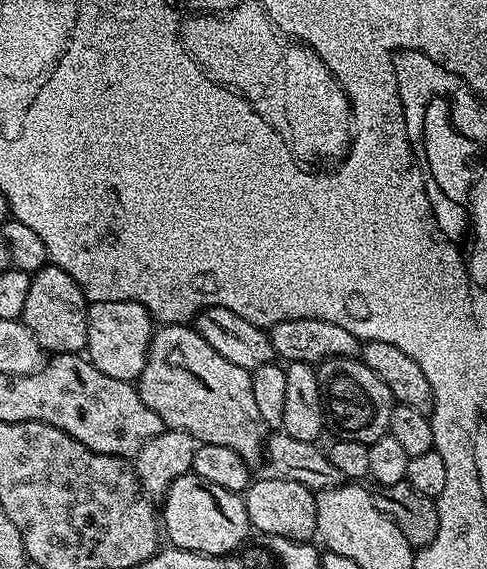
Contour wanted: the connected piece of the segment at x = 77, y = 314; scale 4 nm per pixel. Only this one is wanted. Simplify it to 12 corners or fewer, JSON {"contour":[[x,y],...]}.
{"contour":[[55,264],[33,273],[20,317],[47,353],[81,353],[88,301]]}

